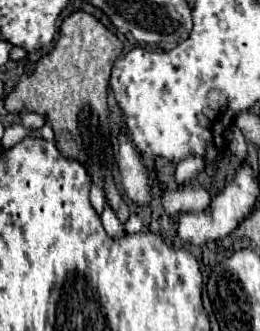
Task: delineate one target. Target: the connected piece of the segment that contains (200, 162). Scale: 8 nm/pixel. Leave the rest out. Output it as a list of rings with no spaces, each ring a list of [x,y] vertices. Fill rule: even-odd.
[[[188,156],[176,166],[176,182],[178,184],[188,184],[198,178],[198,174],[206,168],[206,160],[202,156]]]

